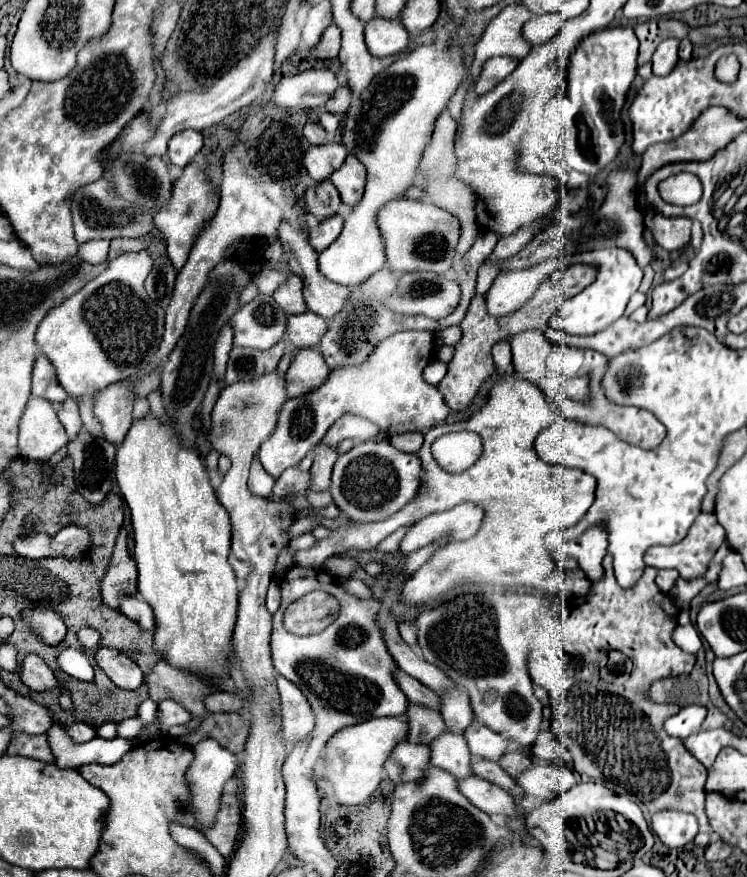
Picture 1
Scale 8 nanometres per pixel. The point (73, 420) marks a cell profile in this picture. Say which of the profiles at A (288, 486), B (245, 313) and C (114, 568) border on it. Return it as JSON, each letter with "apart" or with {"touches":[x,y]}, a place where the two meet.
{"A":"apart","B":"apart","C":"apart"}

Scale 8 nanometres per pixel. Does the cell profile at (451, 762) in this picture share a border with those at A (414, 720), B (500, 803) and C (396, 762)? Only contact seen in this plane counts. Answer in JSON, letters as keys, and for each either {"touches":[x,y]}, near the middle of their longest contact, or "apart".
{"A":{"touches":[436,736]},"B":{"touches":[465,776]},"C":{"touches":[428,755]}}

